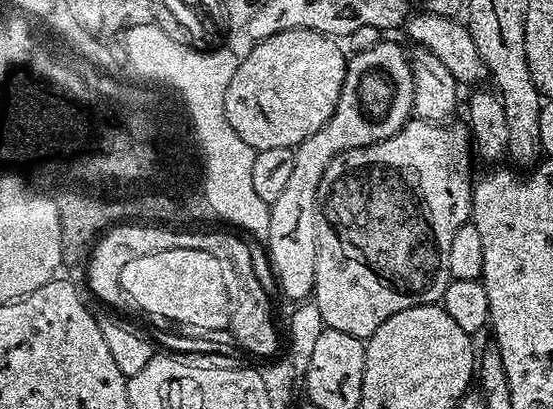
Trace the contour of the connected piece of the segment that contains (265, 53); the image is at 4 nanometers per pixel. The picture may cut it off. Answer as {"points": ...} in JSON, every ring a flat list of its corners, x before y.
{"points":[[289,28,280,34,272,34,268,38,257,41,253,45,254,49,247,56,243,55,239,59,236,74,232,74,232,78,228,82,228,90,224,94,224,110,232,130,236,130,236,134,240,134,240,138,244,138,244,142,248,142,248,146,252,146,259,152,272,150,273,148,294,148,304,143,312,134,316,134,316,130,323,128,328,122,328,118,332,118,332,114,336,110,336,102,340,98,340,90,344,86,348,56,344,48,344,53,342,53,342,48,338,44,341,43,335,37,325,36,322,32,308,30,307,28]]}

